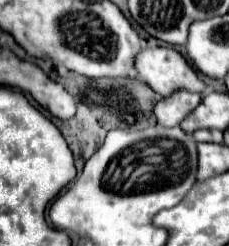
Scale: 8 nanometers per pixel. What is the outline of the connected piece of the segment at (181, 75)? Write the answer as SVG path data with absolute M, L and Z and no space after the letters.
M149 47L137 53L135 69L139 77L161 97L185 87L189 91L205 93L205 83L197 77L189 61L171 47Z

